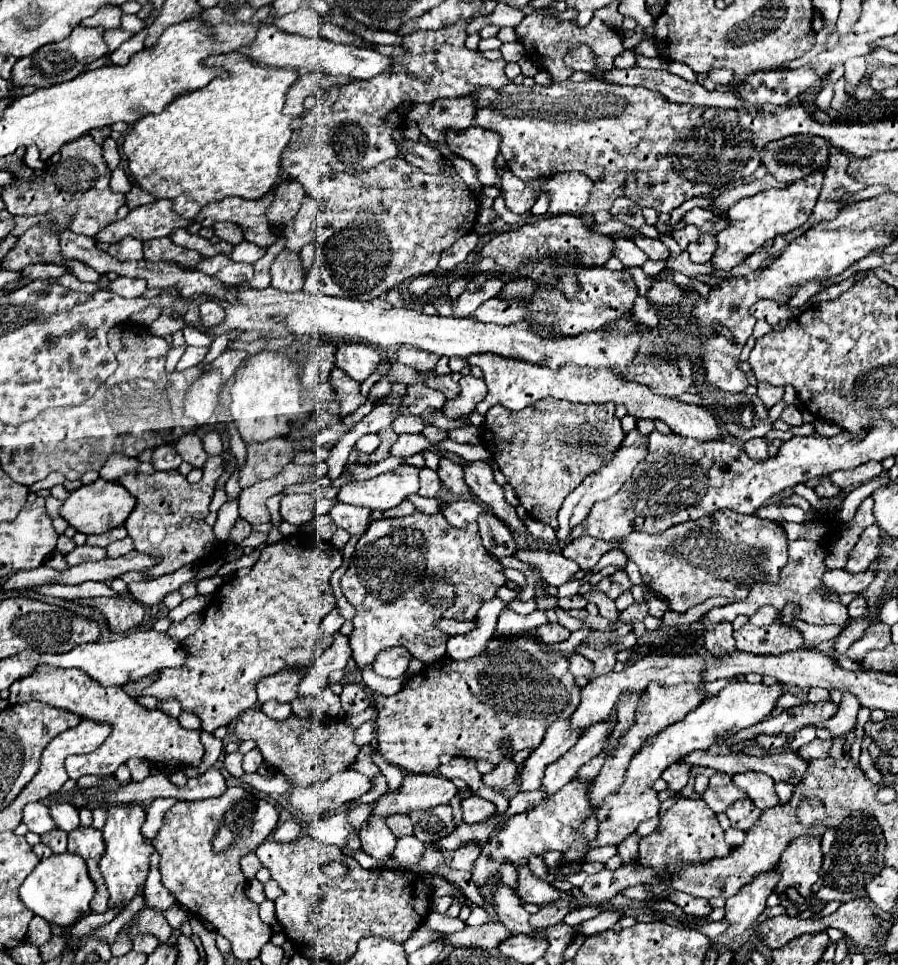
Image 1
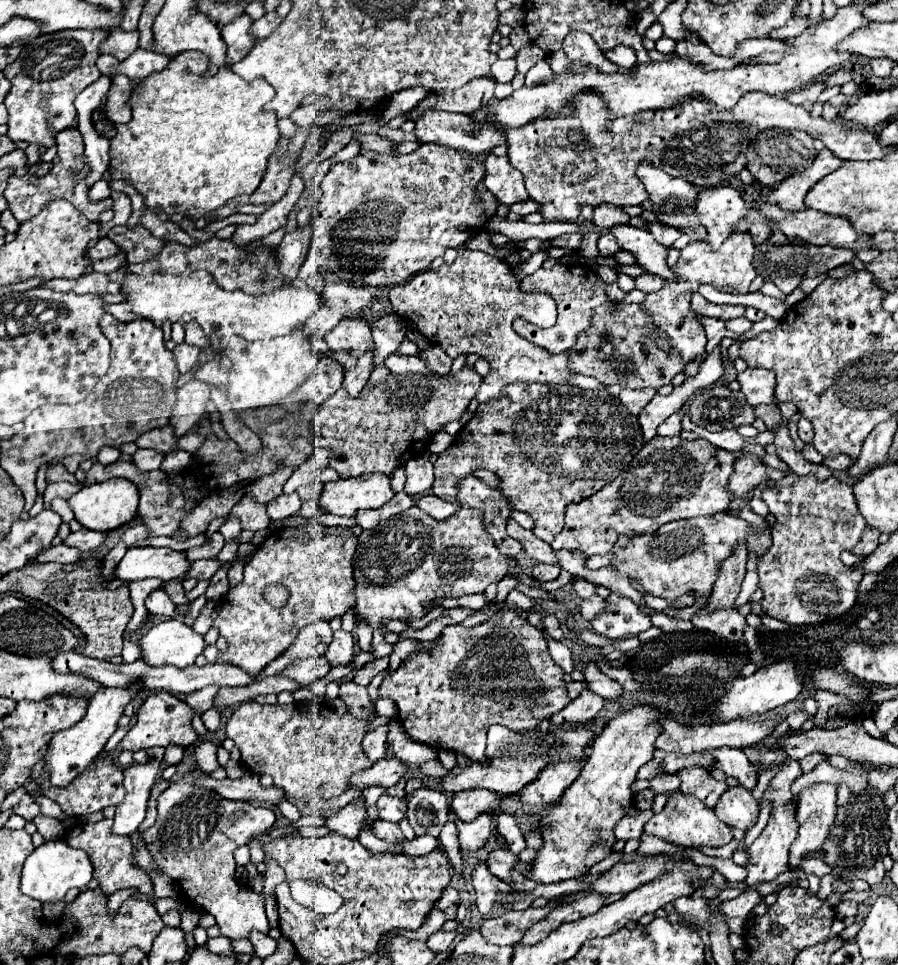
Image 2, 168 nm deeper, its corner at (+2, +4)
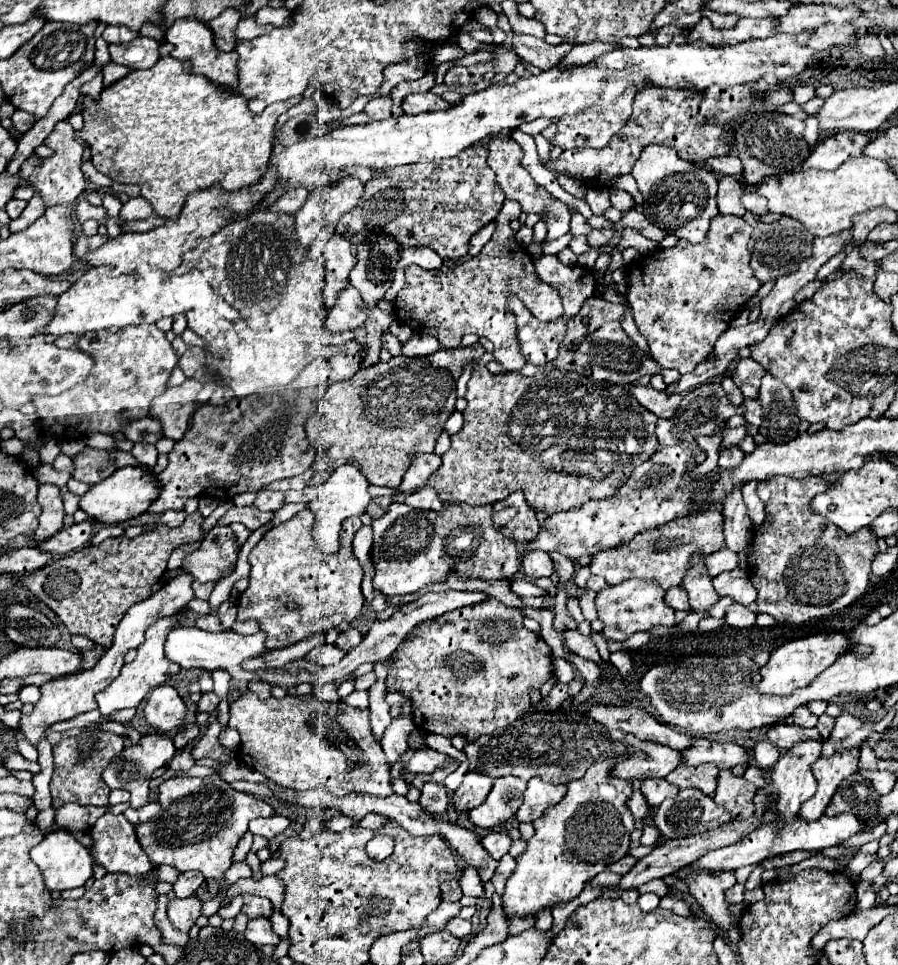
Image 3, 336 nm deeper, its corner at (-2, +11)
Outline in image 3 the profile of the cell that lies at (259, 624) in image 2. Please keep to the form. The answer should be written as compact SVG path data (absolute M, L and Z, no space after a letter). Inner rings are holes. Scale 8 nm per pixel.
M306 507L292 519L270 529L248 557L252 565L248 577L250 585L240 595L238 619L256 619L260 623L260 629L268 633L266 649L284 649L286 645L294 645L308 635L328 631L342 621L350 623L360 615L364 603L360 591L362 567L352 553L352 539L362 525L360 517L348 517L348 521L342 523L340 551L330 557L316 549L310 533L312 525L314 515ZM288 601L298 603L300 609L290 611L286 607Z

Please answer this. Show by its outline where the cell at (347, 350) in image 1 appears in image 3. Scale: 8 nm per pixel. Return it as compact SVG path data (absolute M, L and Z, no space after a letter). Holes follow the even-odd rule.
M346 285L334 307L328 311L328 319L326 319L326 325L332 333L338 333L338 331L348 331L348 329L356 329L360 327L362 323L366 321L366 307L364 307L364 301L360 297L360 293L352 287L352 285Z

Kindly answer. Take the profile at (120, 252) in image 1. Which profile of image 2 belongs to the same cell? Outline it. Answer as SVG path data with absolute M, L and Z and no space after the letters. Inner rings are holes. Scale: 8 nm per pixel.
M100 238L96 242L96 246L92 246L88 250L88 258L90 260L98 260L98 258L112 258L120 252L120 246L116 242L112 242L110 238Z

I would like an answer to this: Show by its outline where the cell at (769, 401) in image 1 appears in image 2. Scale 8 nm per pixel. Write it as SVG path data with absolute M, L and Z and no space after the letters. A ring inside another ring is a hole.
M748 368L738 374L740 390L744 392L750 406L772 404L774 402L774 376L764 368Z

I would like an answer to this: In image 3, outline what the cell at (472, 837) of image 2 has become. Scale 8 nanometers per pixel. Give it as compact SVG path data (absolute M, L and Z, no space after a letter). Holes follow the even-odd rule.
M518 777L496 779L486 801L468 813L470 821L484 829L494 829L498 825L504 825L518 811L524 789L526 783Z

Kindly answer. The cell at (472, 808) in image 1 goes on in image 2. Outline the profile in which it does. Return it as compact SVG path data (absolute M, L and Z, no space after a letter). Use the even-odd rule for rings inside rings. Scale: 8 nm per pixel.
M464 790L454 794L452 800L452 812L456 814L458 820L476 820L476 816L480 816L480 812L488 812L488 808L496 808L500 806L500 798L496 792L490 790Z

